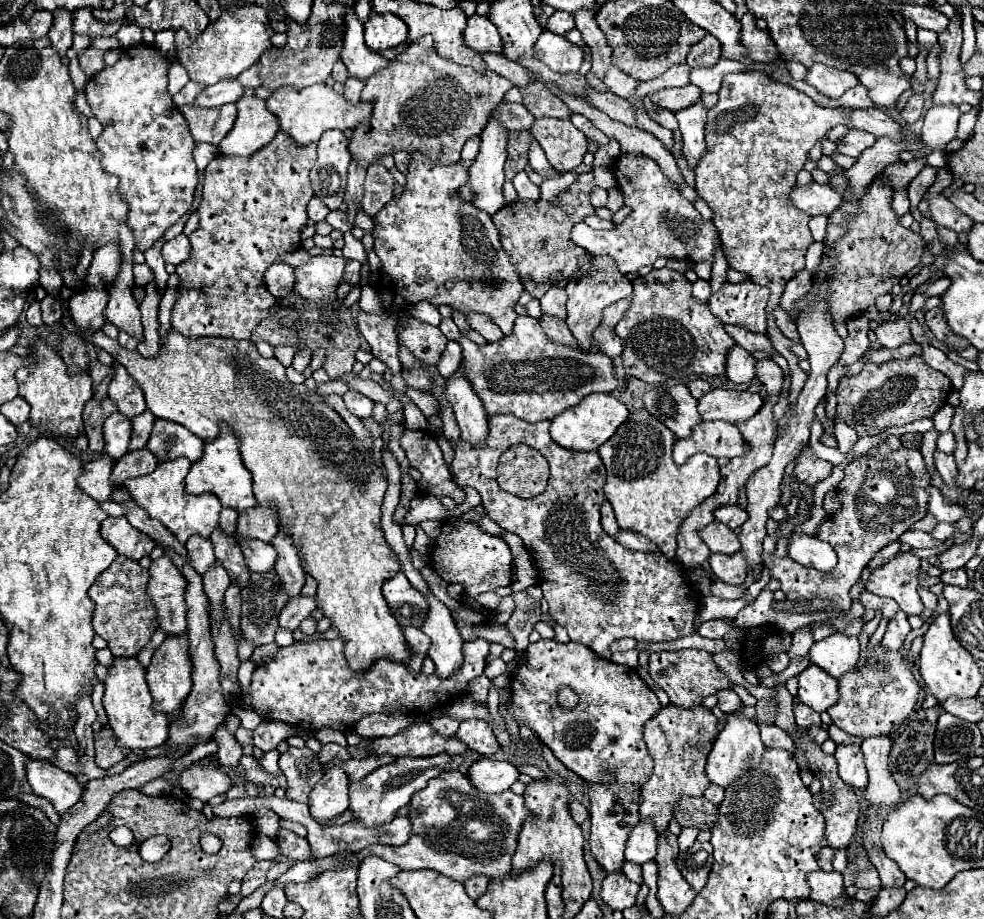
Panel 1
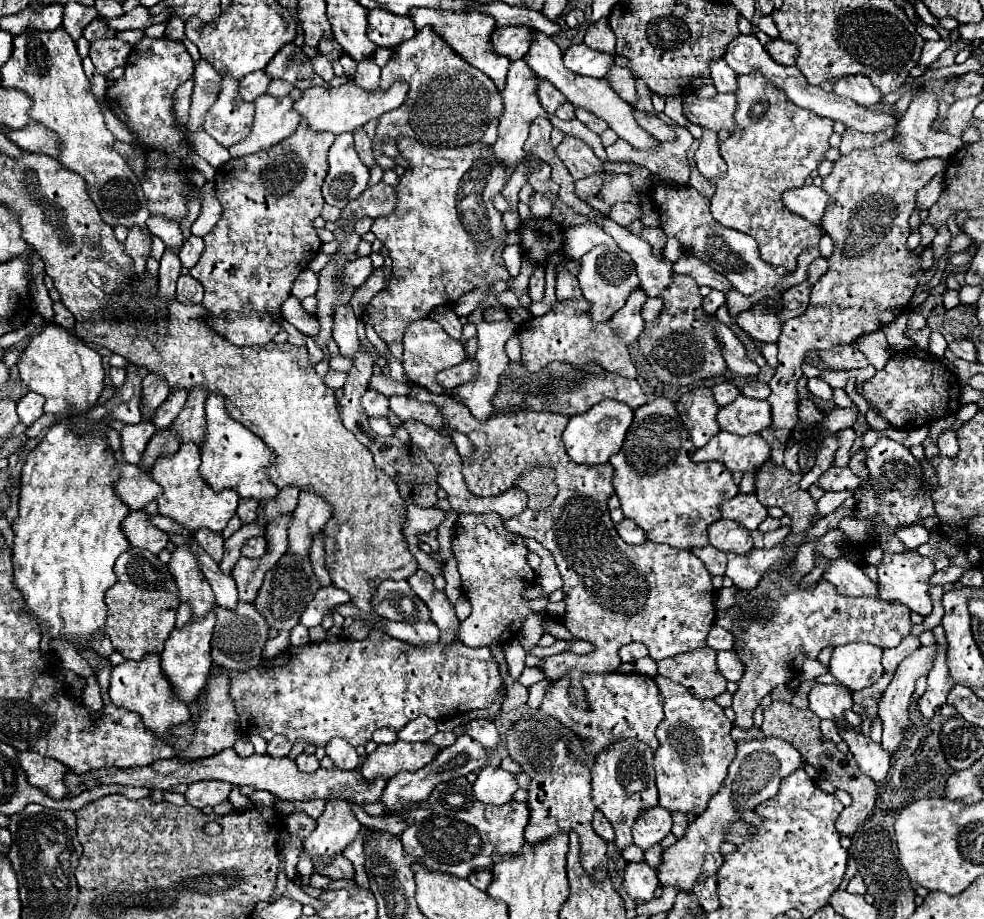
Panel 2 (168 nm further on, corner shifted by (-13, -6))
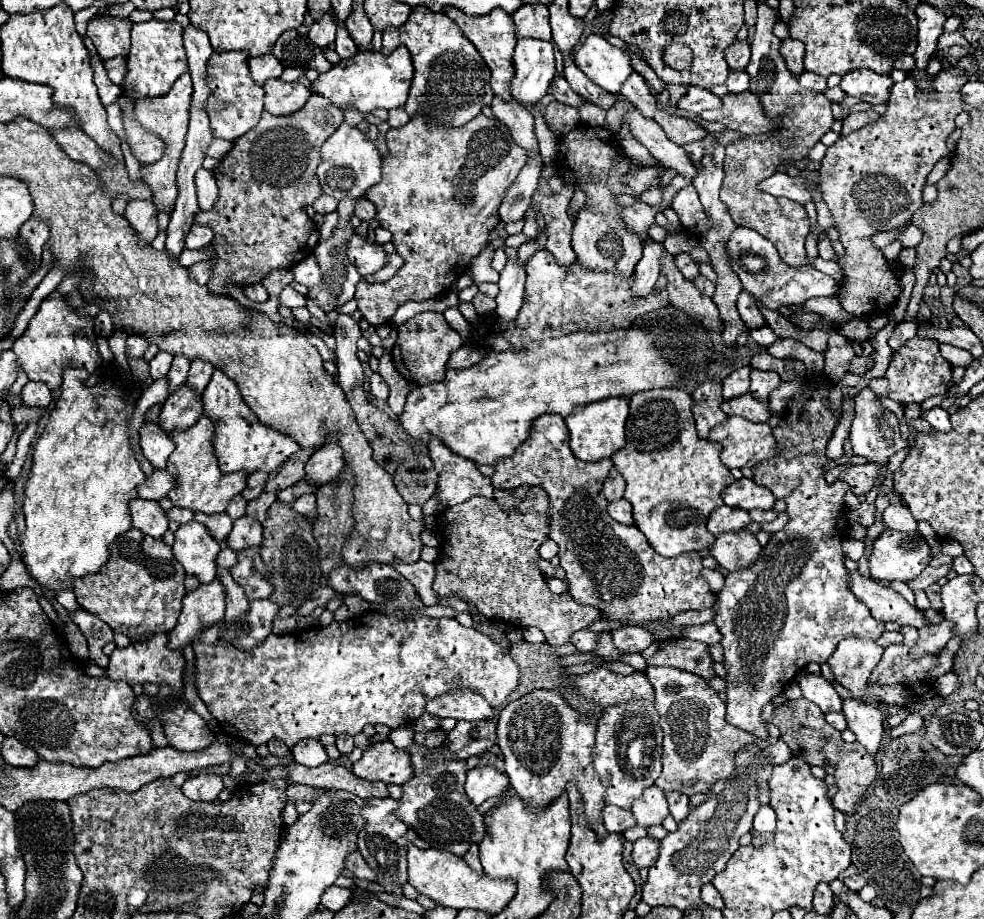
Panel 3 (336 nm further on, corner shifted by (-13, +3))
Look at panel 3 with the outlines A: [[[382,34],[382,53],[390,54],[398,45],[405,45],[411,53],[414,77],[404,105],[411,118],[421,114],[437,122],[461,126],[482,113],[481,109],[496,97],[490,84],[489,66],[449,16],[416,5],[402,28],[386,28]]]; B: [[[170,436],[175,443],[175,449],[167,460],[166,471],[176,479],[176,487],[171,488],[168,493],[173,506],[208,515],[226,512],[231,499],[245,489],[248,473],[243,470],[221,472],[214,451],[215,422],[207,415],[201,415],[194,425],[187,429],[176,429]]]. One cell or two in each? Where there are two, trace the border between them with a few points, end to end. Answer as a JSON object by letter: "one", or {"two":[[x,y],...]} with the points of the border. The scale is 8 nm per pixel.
{"A":"one","B":"one"}

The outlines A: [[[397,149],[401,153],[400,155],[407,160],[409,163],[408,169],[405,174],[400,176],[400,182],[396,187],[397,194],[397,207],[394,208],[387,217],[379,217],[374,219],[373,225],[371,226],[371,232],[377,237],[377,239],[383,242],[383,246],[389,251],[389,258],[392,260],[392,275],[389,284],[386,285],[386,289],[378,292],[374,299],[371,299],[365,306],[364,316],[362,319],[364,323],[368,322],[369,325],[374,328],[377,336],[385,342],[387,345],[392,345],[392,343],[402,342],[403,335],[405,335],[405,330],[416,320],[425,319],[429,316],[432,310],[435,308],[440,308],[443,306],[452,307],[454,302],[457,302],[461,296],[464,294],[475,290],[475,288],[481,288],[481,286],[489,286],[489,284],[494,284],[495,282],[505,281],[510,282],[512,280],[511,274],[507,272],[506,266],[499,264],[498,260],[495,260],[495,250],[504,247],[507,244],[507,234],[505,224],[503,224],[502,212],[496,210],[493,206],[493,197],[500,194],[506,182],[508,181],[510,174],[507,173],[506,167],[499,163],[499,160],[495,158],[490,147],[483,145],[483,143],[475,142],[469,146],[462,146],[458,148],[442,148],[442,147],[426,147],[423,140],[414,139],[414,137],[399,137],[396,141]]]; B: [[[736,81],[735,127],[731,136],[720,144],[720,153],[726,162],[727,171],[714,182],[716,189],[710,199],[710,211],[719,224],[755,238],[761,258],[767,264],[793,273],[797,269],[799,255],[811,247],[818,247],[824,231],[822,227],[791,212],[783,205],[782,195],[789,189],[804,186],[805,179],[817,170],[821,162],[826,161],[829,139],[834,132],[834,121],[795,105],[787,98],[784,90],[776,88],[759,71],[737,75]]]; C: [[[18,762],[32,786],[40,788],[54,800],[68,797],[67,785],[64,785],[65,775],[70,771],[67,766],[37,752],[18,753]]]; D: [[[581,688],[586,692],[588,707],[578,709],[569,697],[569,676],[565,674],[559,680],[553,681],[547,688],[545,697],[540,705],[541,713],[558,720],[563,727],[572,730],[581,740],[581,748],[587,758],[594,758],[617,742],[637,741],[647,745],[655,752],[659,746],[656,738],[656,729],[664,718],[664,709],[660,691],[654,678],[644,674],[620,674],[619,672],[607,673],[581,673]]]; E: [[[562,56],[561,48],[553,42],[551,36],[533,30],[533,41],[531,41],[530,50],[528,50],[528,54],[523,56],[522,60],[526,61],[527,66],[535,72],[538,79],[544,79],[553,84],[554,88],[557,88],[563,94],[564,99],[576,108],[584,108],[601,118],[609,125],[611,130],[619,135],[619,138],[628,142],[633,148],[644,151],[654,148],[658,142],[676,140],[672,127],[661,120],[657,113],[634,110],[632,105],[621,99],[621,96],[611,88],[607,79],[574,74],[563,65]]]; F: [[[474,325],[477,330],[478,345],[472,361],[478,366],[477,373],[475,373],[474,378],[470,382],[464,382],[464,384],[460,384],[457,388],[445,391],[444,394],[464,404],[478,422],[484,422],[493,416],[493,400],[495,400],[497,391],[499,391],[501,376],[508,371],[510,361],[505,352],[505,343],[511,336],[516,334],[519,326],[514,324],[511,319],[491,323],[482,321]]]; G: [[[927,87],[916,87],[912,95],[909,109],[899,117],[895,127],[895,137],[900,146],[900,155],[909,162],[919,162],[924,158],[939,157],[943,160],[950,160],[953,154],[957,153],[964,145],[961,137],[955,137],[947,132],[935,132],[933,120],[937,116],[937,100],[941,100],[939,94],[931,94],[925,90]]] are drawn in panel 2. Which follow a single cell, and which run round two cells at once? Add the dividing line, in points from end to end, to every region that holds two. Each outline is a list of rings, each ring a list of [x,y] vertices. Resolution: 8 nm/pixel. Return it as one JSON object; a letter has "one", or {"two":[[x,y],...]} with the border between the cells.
{"A":"one","B":"one","C":"one","D":"one","E":{"two":[[634,110],[634,120],[658,141]]},"F":"one","G":"one"}

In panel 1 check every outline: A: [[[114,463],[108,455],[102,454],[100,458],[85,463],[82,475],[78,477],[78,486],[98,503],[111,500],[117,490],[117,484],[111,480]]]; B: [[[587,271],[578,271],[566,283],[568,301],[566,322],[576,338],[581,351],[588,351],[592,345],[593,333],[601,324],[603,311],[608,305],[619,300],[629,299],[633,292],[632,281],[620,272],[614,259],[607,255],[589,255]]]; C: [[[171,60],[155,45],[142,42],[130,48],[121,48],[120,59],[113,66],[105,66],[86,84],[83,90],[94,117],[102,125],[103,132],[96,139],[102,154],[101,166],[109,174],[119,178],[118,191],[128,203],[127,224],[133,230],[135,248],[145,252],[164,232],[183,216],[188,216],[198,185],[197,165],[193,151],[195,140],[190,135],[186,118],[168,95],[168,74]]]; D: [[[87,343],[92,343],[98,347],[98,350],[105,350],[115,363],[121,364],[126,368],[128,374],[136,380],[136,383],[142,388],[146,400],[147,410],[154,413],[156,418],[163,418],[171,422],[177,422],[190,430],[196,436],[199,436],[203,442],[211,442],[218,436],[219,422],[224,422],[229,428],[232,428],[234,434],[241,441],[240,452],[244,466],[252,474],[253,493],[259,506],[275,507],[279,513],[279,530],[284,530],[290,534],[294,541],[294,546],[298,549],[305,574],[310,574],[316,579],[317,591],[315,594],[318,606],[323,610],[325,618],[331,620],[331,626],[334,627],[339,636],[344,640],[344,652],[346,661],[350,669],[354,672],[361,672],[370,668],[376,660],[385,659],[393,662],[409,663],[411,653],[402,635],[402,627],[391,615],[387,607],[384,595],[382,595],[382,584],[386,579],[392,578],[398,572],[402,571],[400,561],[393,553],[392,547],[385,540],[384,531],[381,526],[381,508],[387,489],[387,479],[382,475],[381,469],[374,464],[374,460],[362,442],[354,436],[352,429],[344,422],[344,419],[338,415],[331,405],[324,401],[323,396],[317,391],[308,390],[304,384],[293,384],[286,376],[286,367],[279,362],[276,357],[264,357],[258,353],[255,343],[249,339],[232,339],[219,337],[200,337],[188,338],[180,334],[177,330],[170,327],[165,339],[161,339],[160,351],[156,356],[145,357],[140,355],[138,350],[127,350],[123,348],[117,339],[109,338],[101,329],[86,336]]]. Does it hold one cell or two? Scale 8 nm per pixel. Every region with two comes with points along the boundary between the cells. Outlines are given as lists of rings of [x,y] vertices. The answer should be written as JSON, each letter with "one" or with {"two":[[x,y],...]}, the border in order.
{"A":"one","B":"one","C":"one","D":"one"}

